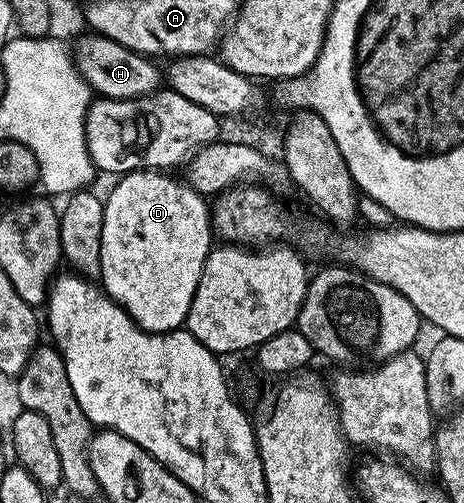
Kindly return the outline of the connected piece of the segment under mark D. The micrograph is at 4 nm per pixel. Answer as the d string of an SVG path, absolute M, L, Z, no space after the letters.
M159 169L130 171L105 195L103 205L98 274L101 286L117 306L129 313L131 320L141 330L152 333L178 331L186 324L201 269L213 246L211 207L208 200L197 194L190 183L182 178L174 179L171 175L174 174L164 173Z

